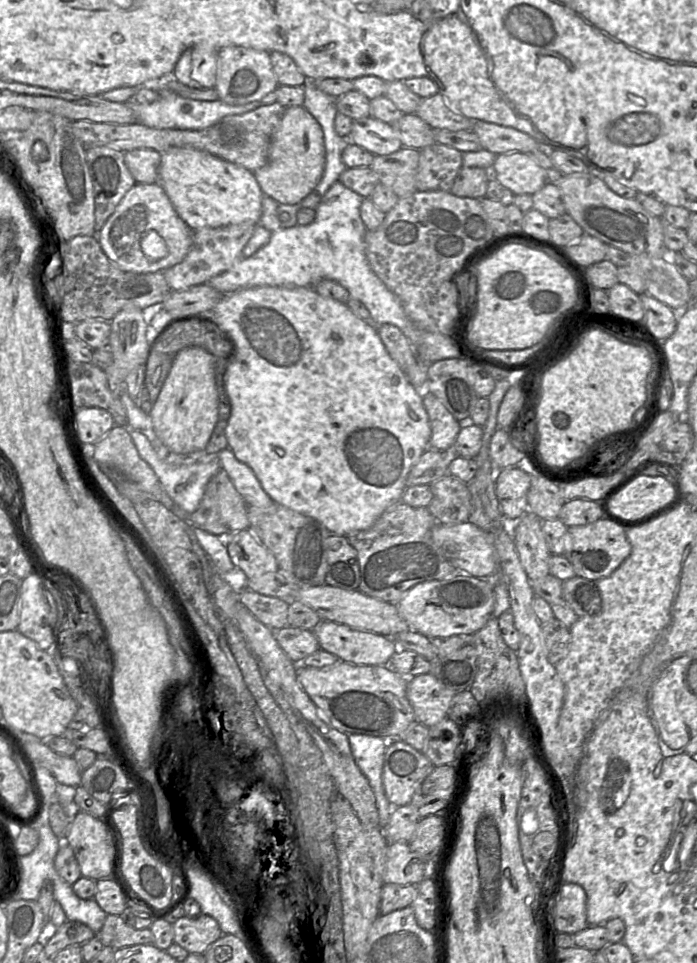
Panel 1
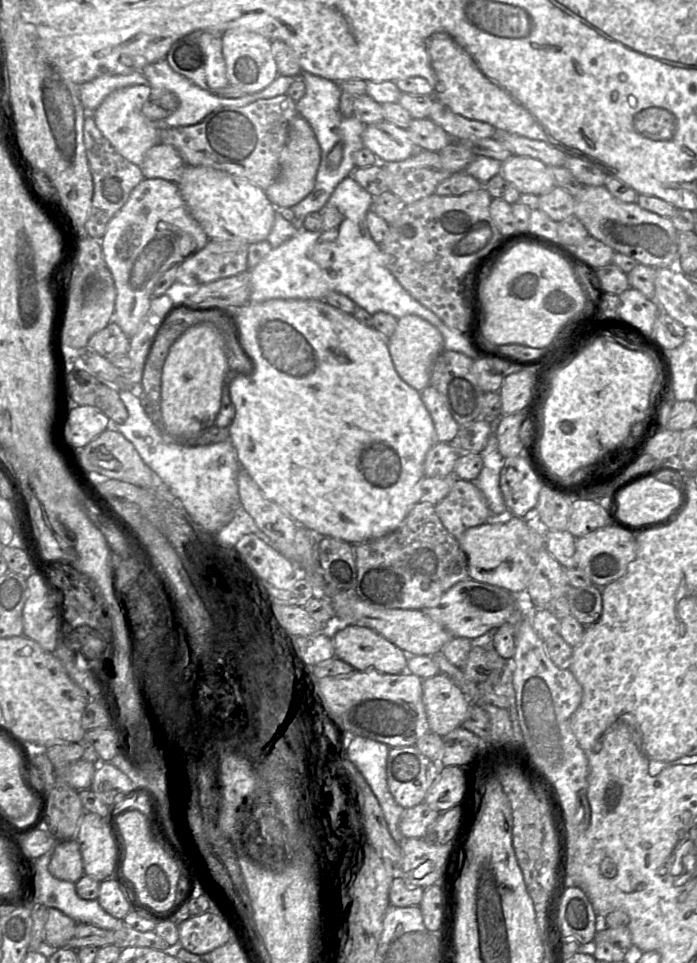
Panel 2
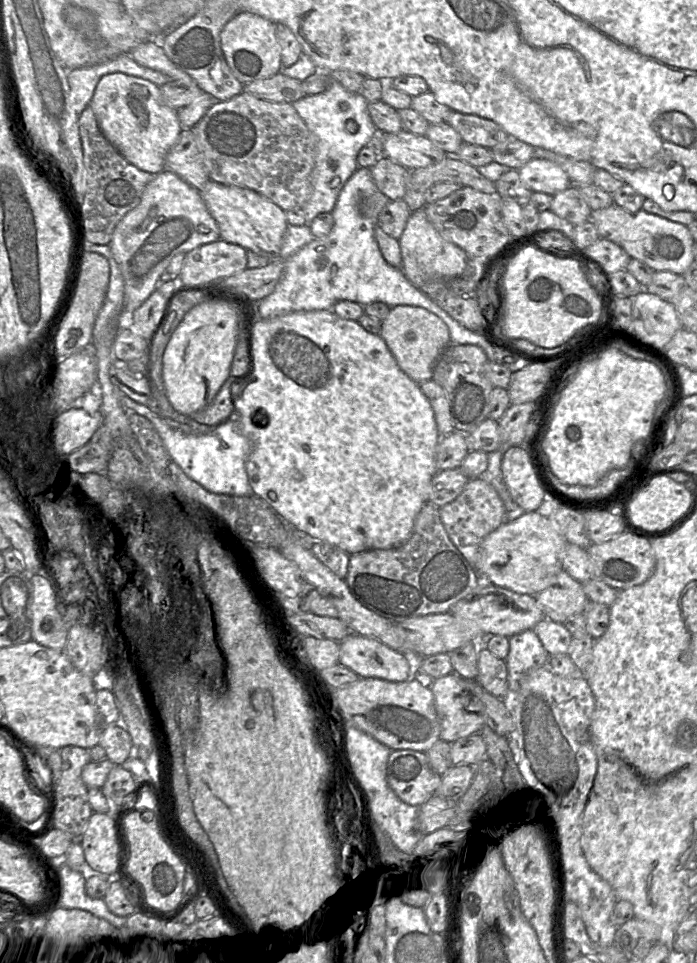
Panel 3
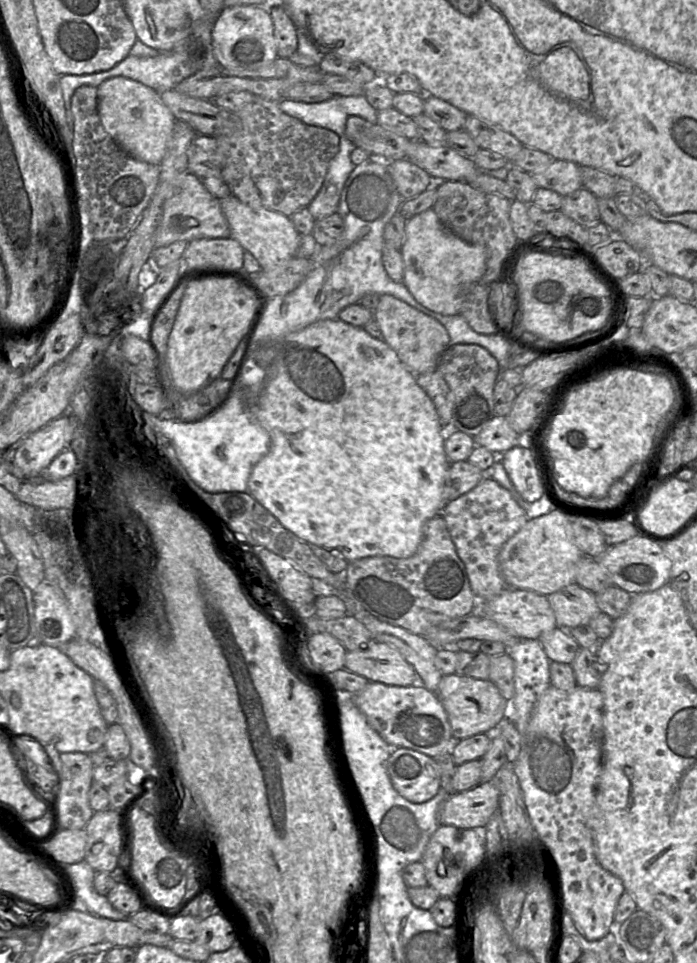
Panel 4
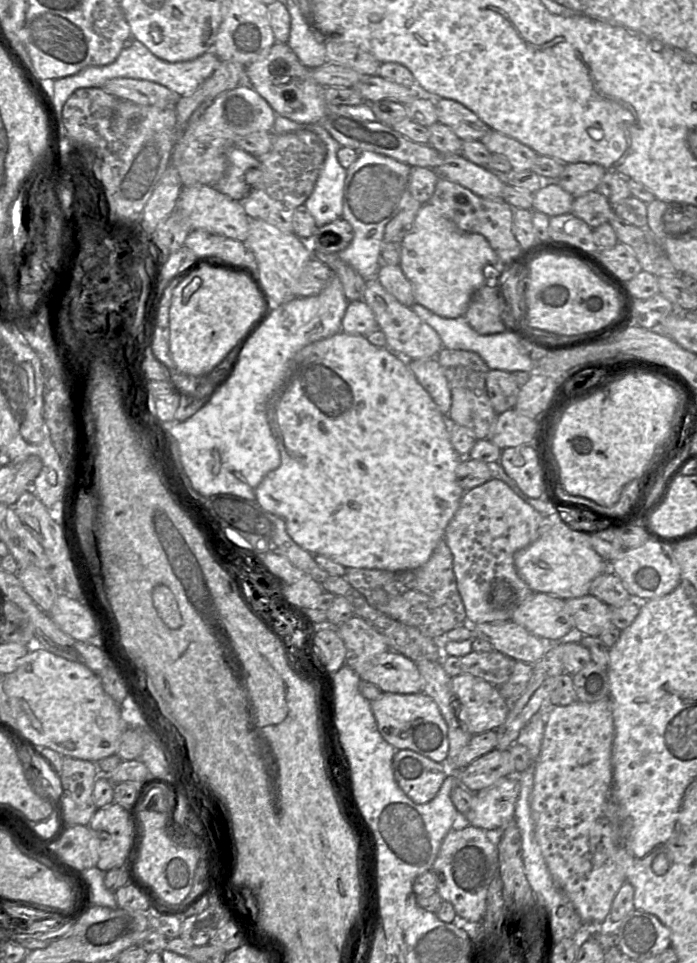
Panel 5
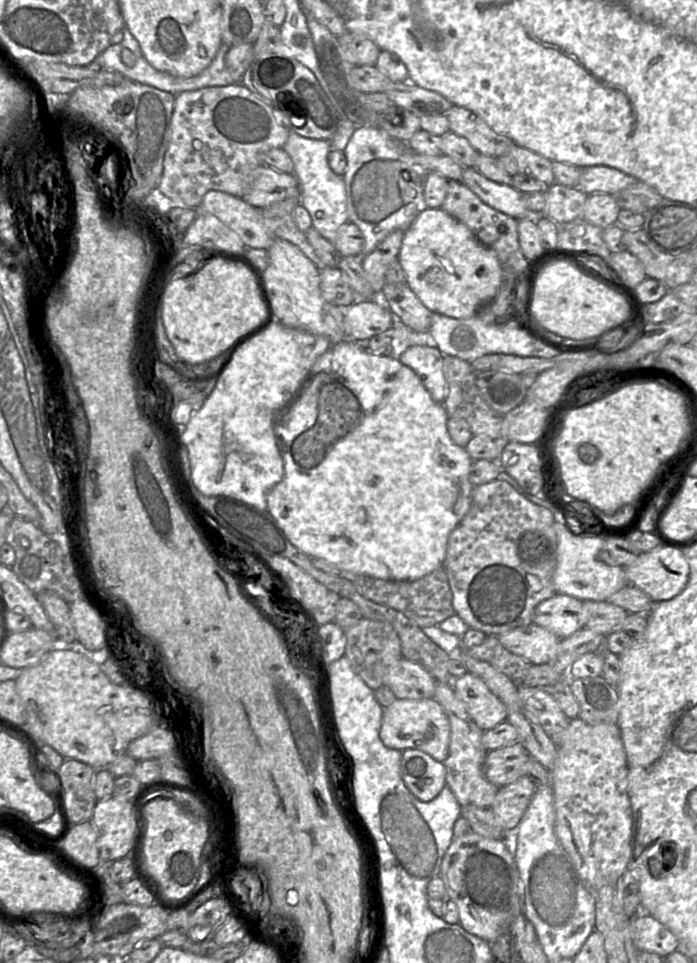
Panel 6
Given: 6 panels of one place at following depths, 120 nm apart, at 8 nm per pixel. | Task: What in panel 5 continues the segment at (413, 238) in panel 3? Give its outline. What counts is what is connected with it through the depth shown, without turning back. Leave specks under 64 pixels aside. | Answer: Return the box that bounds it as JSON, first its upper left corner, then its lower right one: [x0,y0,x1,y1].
[399,202,496,318]

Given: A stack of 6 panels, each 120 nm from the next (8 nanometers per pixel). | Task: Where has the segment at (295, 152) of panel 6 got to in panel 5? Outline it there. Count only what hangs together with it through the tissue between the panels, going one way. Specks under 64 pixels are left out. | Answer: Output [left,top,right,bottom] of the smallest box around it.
[272,113,347,227]

